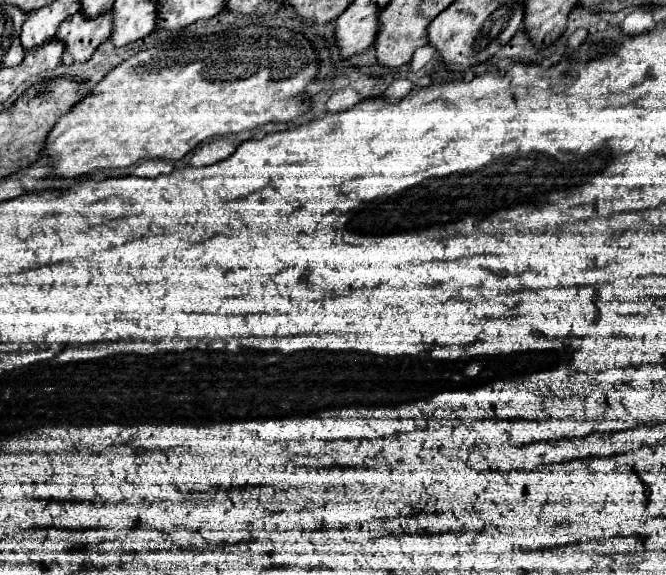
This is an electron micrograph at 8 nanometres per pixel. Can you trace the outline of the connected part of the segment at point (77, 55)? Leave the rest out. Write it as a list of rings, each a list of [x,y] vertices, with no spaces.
[[[77,12],[75,16],[63,20],[55,38],[65,44],[65,52],[69,52],[75,62],[85,62],[93,56],[99,44],[111,36],[111,30],[113,30],[111,12],[95,18]]]

